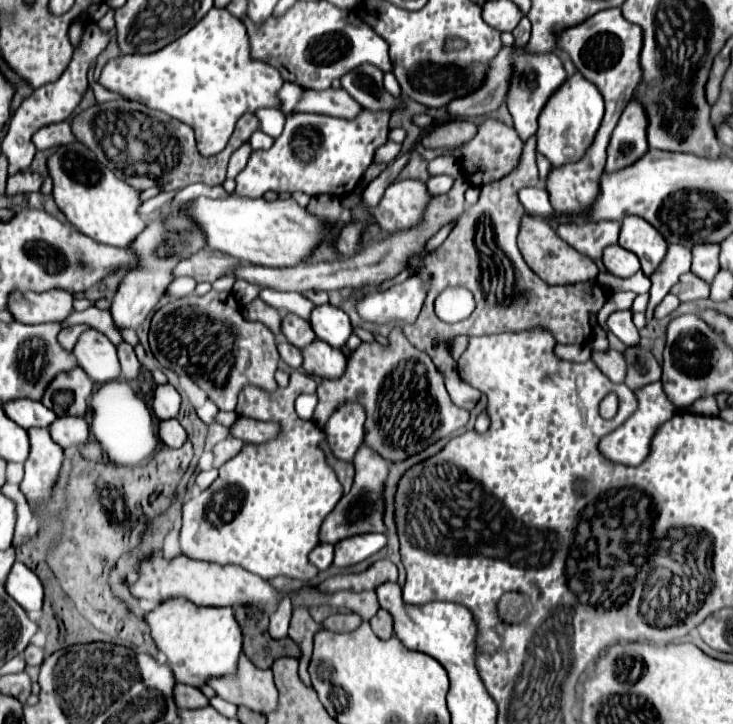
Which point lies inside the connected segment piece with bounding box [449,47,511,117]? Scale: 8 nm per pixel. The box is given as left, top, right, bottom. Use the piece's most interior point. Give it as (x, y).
(491, 95)

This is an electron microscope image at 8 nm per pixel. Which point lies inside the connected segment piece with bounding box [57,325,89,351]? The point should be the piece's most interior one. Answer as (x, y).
(68, 337)

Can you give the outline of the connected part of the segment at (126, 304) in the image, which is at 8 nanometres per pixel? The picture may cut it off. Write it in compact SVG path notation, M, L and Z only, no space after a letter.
M205 183L187 185L185 189L177 191L177 195L169 203L169 207L163 209L165 217L159 217L157 221L149 221L149 225L139 233L139 237L135 237L131 241L129 249L137 249L137 253L141 253L141 269L129 269L129 273L125 273L125 277L121 279L121 283L115 291L115 297L111 303L111 315L117 323L117 327L137 329L145 321L147 313L151 309L155 309L155 305L167 291L169 283L173 281L173 265L177 265L177 261L181 261L181 257L189 257L189 253L197 253L197 249L205 247L205 235L201 233L201 229L197 229L197 225L193 225L193 221L189 221L189 217L181 217L181 213L175 213L177 205L185 205L189 201L195 201L197 197L221 199L221 197L229 197L229 195L221 185L217 185L217 187L209 187Z

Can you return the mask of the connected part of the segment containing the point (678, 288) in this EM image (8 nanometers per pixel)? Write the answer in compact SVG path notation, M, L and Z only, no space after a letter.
M693 273L681 275L681 281L673 285L671 289L673 295L677 295L681 301L697 301L697 299L707 299L709 297L709 285L701 281Z

